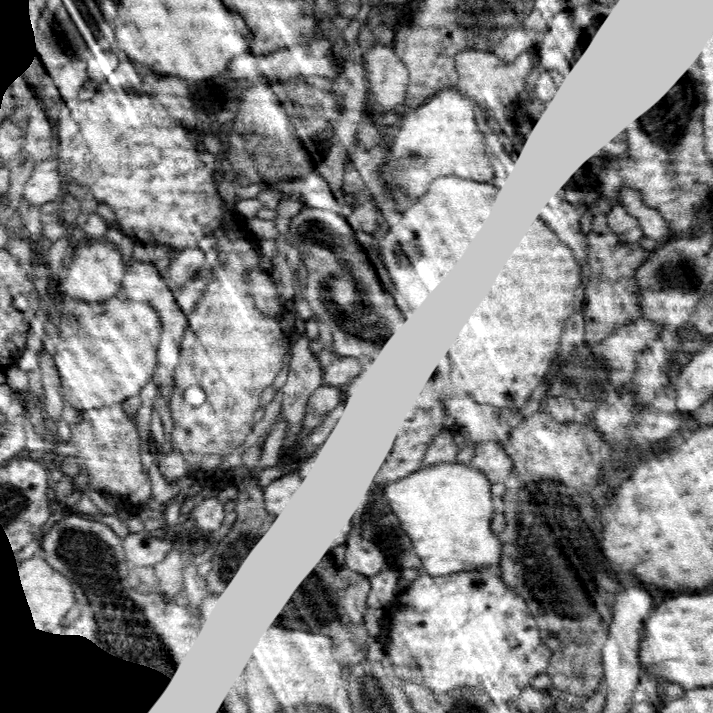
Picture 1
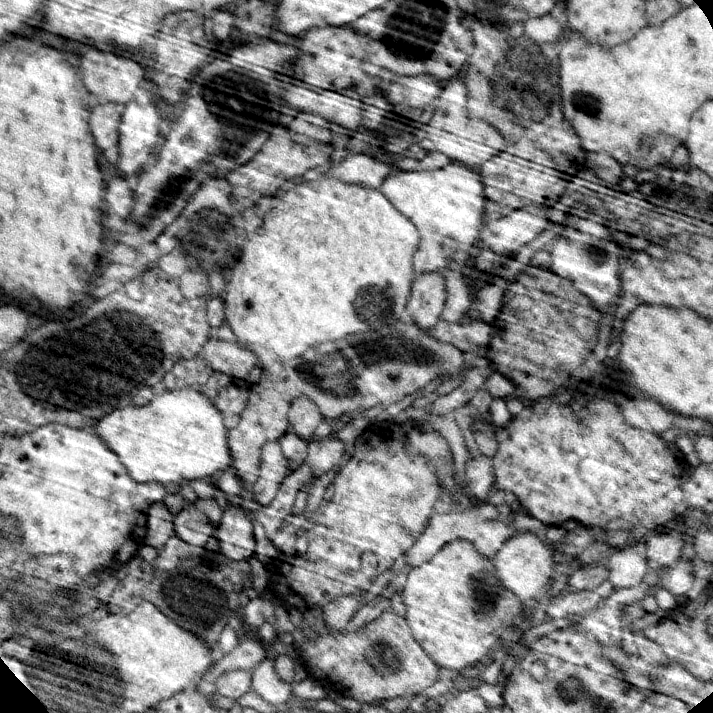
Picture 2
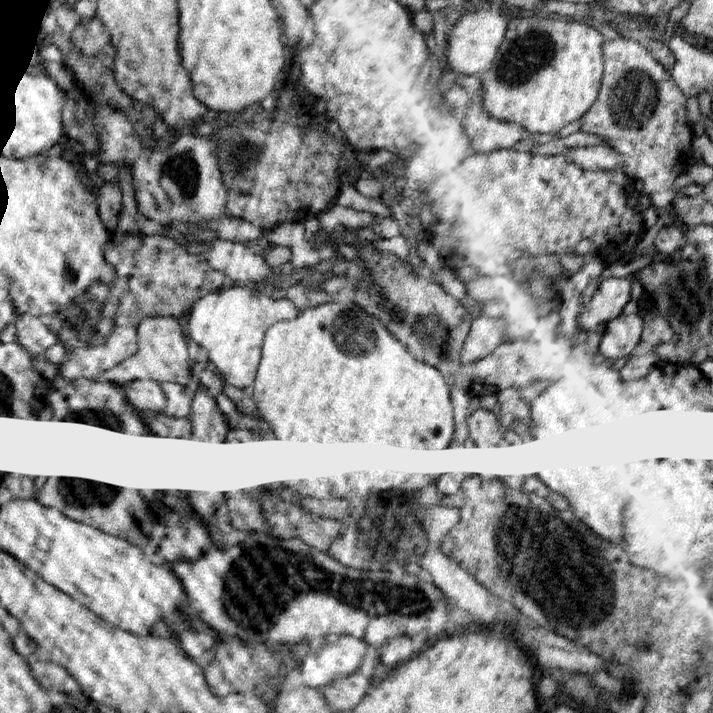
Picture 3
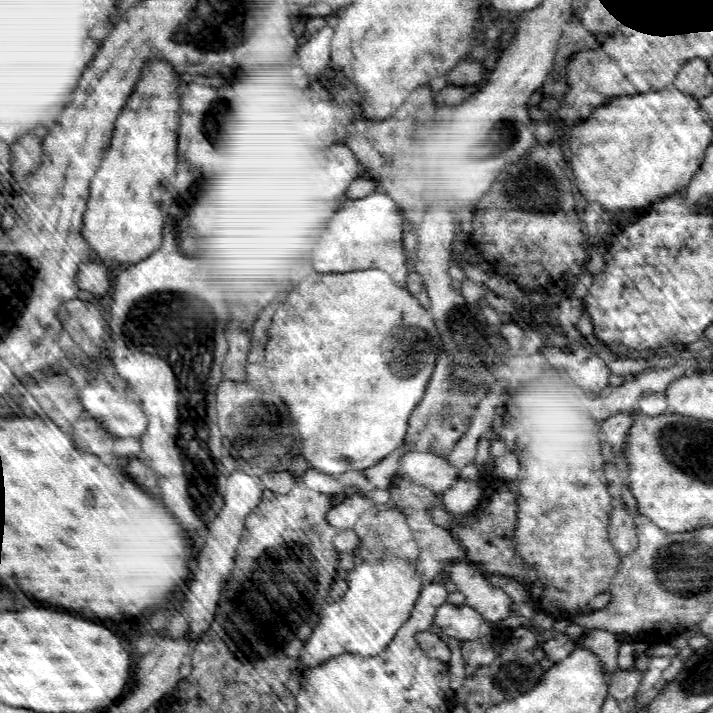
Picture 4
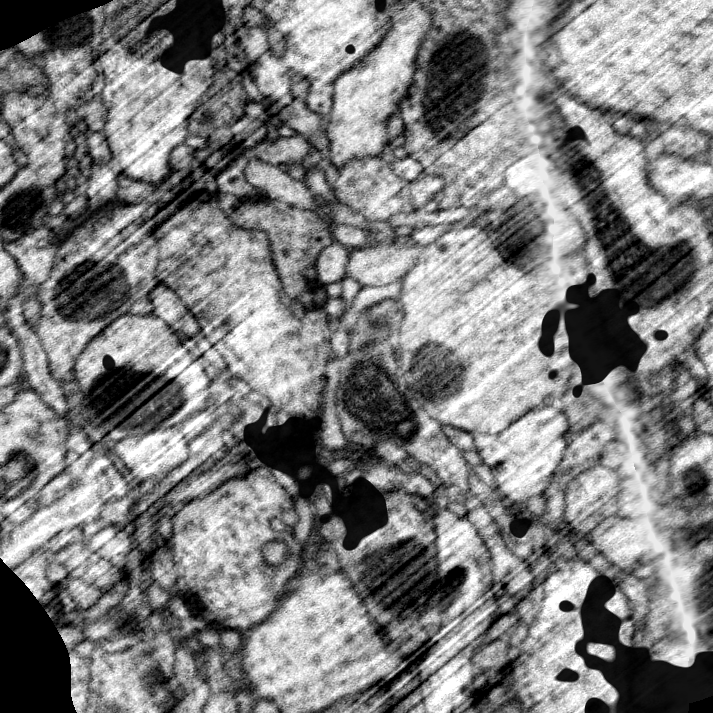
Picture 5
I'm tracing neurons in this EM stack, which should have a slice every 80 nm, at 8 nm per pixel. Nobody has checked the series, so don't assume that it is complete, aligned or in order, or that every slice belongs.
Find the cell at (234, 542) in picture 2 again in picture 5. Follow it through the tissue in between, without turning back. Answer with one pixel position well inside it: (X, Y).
(272, 182)

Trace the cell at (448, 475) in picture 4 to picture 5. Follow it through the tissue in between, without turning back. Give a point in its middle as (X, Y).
(381, 265)

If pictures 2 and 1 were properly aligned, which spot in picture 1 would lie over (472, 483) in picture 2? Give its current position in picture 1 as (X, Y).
(196, 269)

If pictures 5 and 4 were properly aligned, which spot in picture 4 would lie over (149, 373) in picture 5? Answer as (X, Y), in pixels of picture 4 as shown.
(667, 471)

